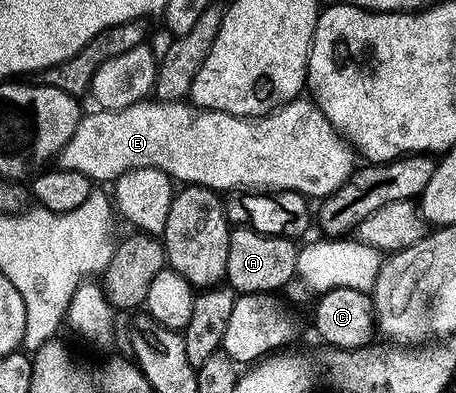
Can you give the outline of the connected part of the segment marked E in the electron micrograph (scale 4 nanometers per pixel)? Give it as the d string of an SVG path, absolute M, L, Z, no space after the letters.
M157 98L142 99L137 104L118 111L93 111L87 111L83 115L72 138L68 138L56 157L57 167L78 171L91 182L113 182L133 168L152 167L166 172L172 181L186 186L198 184L202 188L215 190L250 188L246 190L273 190L278 194L290 191L290 194L297 194L299 197L325 198L356 171L355 149L339 136L310 98L292 100L264 116L253 118L199 110L186 102L167 102Z

